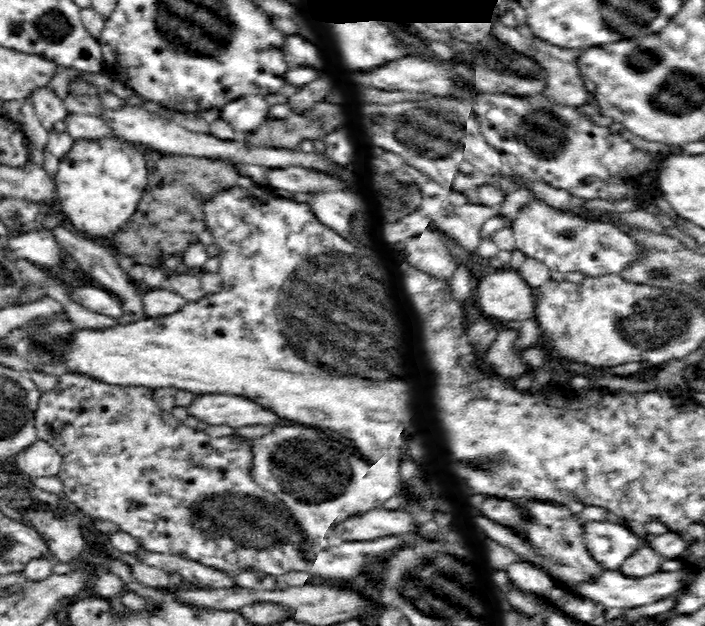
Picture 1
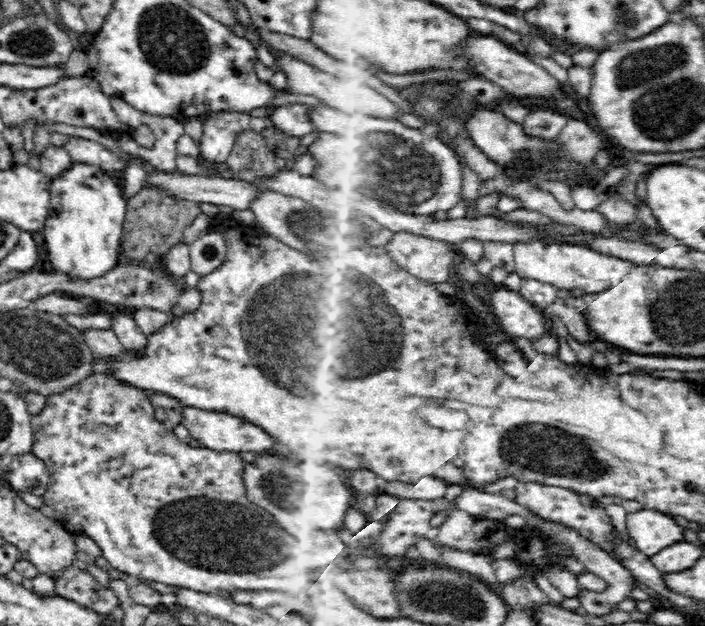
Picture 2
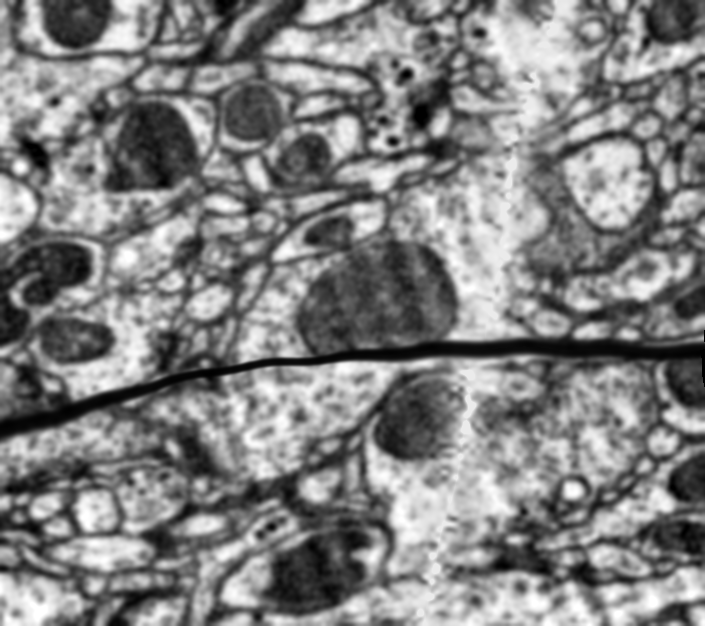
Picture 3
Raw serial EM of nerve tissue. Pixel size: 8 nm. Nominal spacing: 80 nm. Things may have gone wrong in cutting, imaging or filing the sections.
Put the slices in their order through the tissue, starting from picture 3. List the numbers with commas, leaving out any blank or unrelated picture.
3, 1, 2

